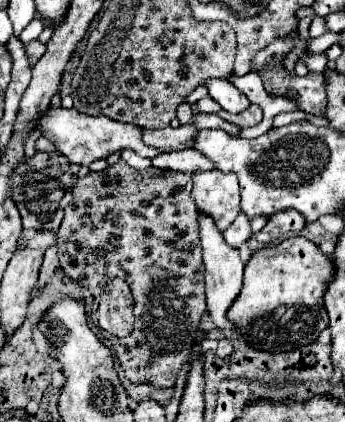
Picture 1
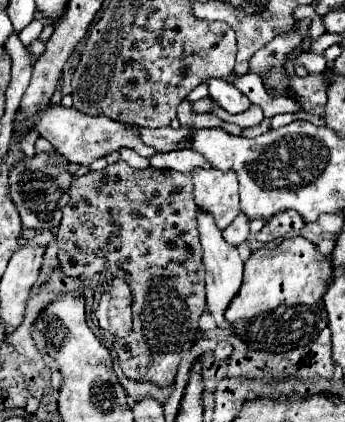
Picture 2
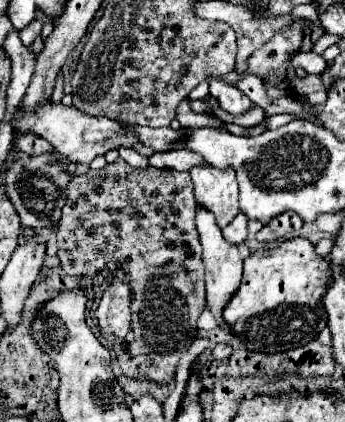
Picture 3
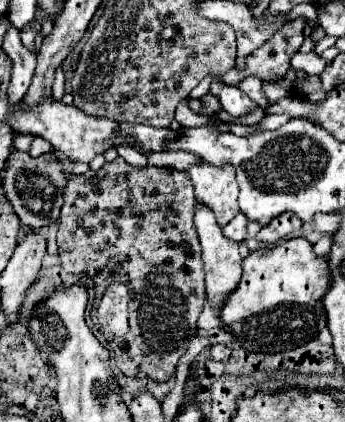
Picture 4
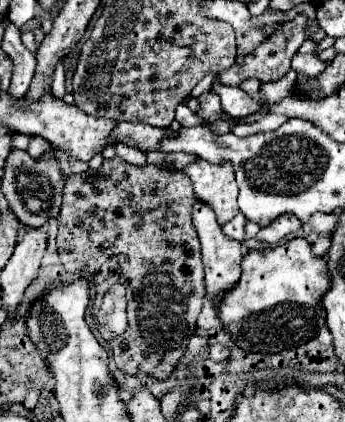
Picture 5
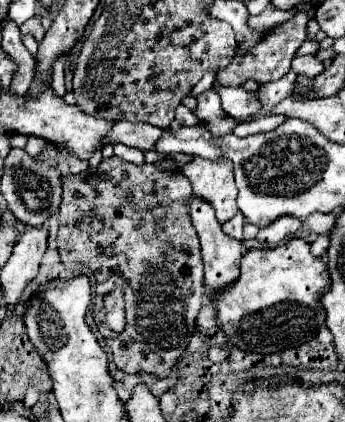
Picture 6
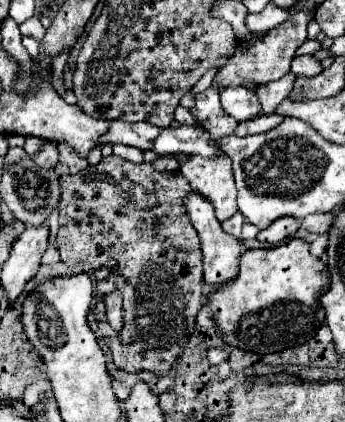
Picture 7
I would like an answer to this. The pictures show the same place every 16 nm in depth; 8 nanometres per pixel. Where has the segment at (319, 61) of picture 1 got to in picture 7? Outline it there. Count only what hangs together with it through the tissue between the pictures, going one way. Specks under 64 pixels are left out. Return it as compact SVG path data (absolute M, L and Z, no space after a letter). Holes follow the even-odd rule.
M298 56L292 60L292 74L296 76L316 76L322 72L322 66L312 56Z

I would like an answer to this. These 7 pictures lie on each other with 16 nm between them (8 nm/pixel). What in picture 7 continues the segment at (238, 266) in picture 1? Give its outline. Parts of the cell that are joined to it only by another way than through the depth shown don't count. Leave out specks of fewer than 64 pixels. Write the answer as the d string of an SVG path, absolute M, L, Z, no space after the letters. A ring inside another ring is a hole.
M190 190L188 196L184 196L184 208L188 212L188 218L192 222L192 226L198 230L200 236L200 244L202 244L202 254L204 254L204 280L212 286L224 284L228 280L232 280L238 274L238 264L240 264L240 246L238 240L234 236L228 236L220 222L214 216L214 208L210 204L208 198L204 198L202 194Z

